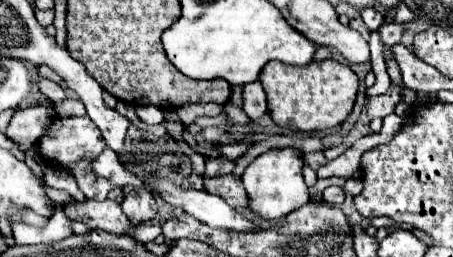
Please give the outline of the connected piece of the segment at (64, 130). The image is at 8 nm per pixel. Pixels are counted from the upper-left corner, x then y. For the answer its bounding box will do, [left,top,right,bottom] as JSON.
[40,116,116,200]

